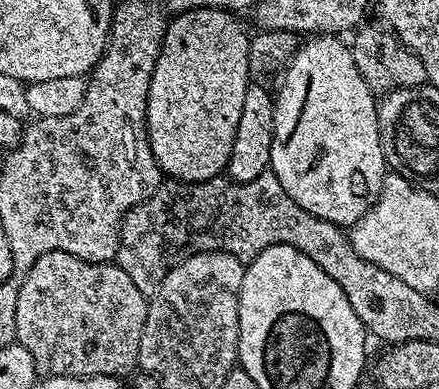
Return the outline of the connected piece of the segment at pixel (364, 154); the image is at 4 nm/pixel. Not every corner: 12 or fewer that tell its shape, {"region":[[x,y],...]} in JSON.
{"region":[[308,37],[274,91],[270,173],[354,226],[389,159],[350,45]]}

